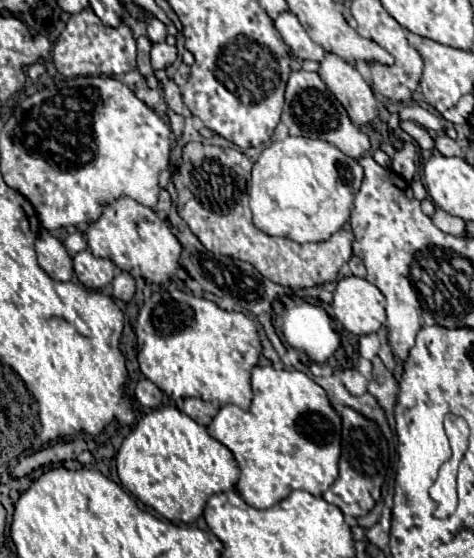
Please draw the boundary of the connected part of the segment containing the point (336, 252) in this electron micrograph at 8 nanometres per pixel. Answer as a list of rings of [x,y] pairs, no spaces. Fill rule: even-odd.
[[[188,142],[182,148],[180,162],[172,168],[172,180],[178,192],[176,210],[180,218],[212,254],[250,262],[264,278],[276,284],[310,288],[322,282],[334,282],[340,266],[352,256],[354,234],[350,230],[338,230],[324,242],[298,244],[290,238],[278,238],[258,230],[252,224],[252,212],[248,208],[248,178],[252,166],[254,162],[240,150]]]

